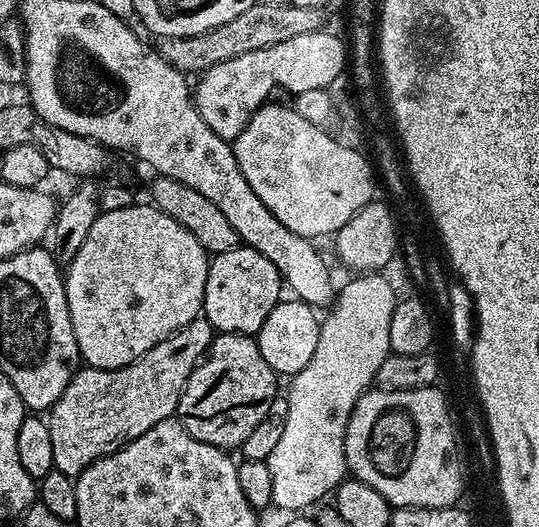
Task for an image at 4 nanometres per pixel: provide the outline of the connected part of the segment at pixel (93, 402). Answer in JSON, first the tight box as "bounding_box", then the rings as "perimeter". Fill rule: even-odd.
{"bounding_box":[46,316,216,478],"perimeter":[[[203,316],[196,317],[182,330],[164,339],[142,355],[134,363],[120,368],[90,368],[77,369],[66,390],[62,392],[58,402],[46,414],[47,430],[50,432],[50,442],[53,443],[54,470],[73,478],[80,475],[82,469],[93,464],[98,458],[114,453],[122,445],[128,444],[134,438],[141,437],[158,422],[171,419],[180,401],[180,394],[189,380],[190,374],[207,355],[209,346],[216,335],[212,323]]]}

